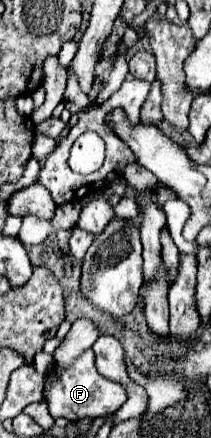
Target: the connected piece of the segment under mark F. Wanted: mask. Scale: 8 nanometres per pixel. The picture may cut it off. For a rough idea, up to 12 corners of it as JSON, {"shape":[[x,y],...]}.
{"shape":[[85,350],[45,388],[53,418],[113,414],[121,384],[97,372]]}

